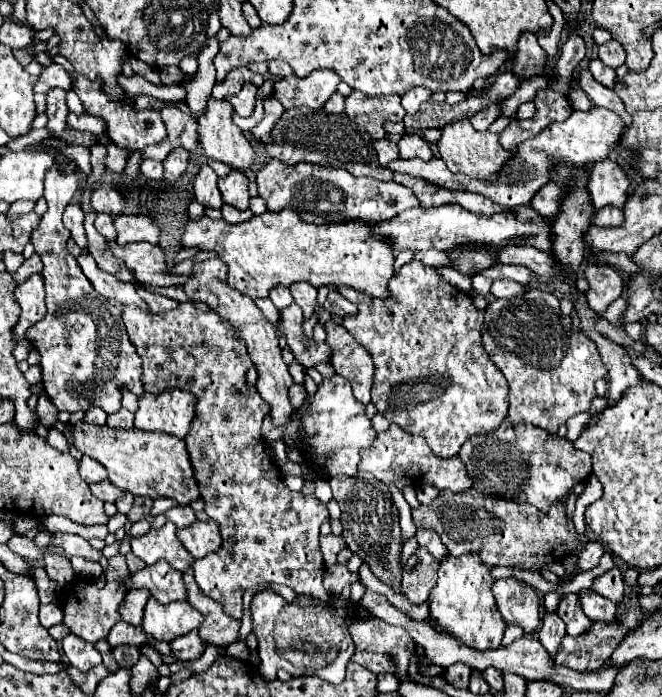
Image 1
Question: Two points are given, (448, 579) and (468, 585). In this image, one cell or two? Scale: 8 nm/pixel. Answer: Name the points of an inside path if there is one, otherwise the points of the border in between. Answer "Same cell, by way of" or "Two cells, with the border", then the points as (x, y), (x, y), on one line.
Same cell, by way of (461, 589)

